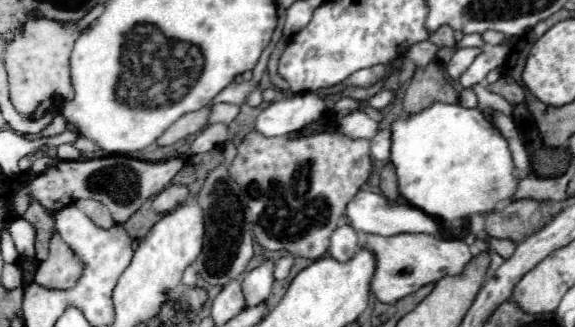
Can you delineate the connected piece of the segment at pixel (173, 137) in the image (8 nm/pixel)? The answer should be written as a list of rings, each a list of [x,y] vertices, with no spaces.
[[[209,106],[207,108],[201,108],[197,112],[189,112],[185,116],[181,116],[175,124],[171,124],[163,134],[161,138],[157,140],[159,146],[169,146],[169,144],[175,144],[177,140],[183,140],[199,130],[205,128],[205,116],[209,114]]]

